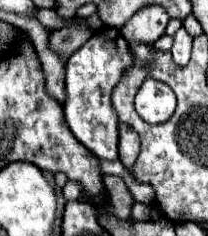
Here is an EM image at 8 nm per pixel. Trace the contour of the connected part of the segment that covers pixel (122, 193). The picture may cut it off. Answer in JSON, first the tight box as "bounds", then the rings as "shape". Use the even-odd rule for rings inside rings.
{"bounds":[104,175,134,219],"shape":[[[104,175],[104,185],[106,185],[106,191],[108,191],[108,207],[114,211],[114,215],[118,219],[130,219],[134,197],[128,191],[122,177]]]}

